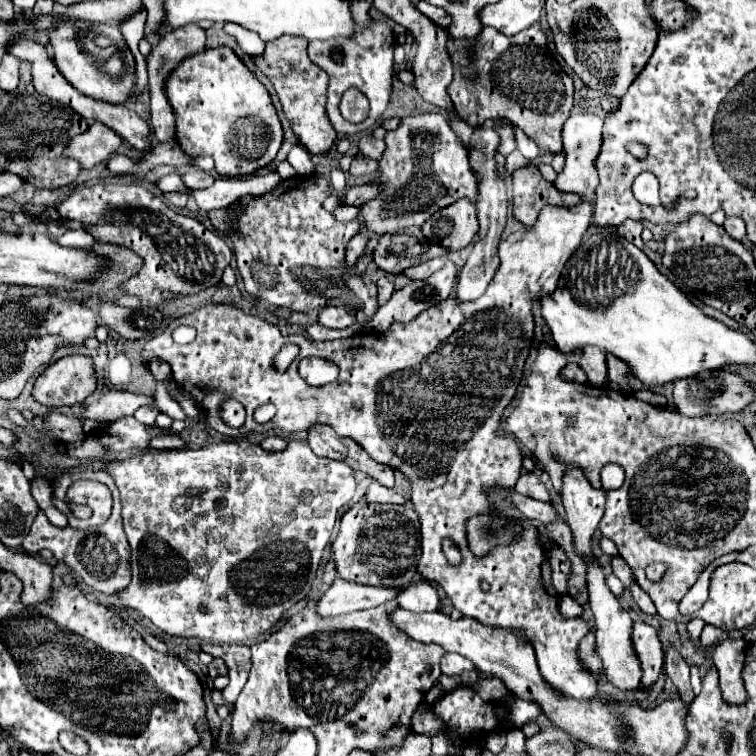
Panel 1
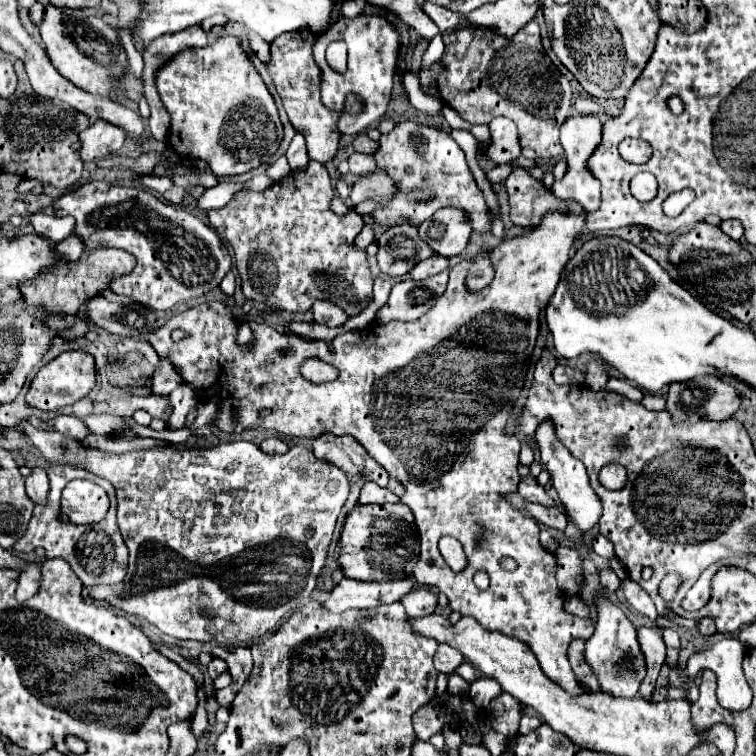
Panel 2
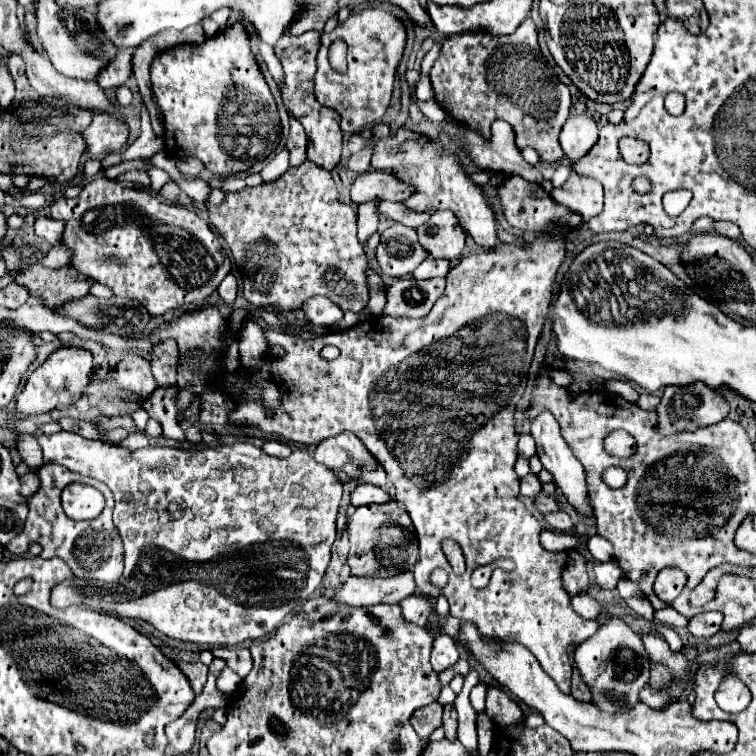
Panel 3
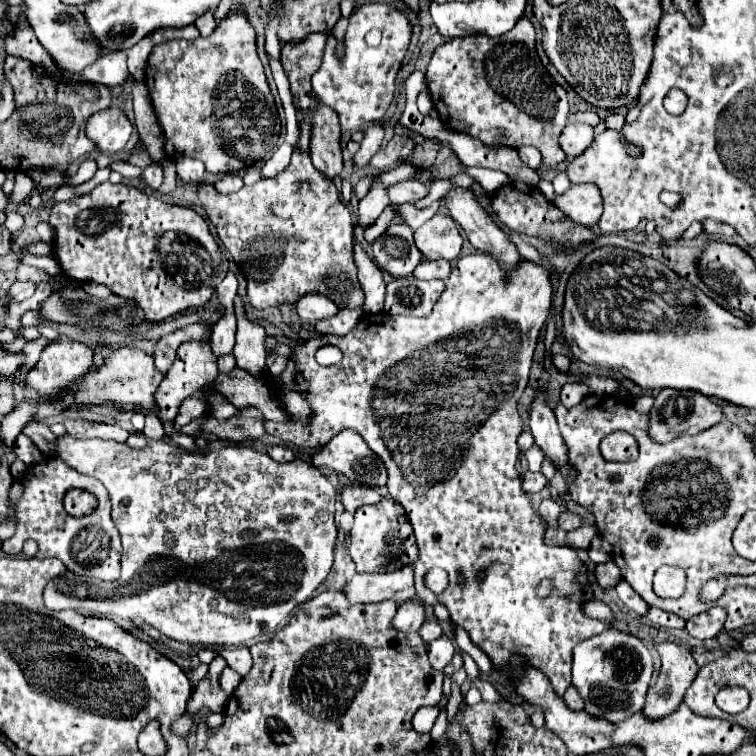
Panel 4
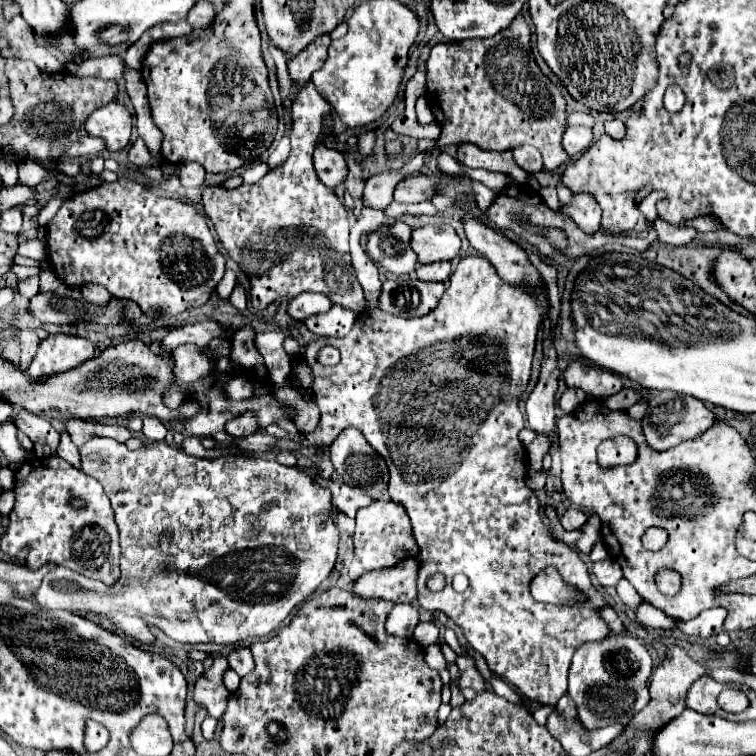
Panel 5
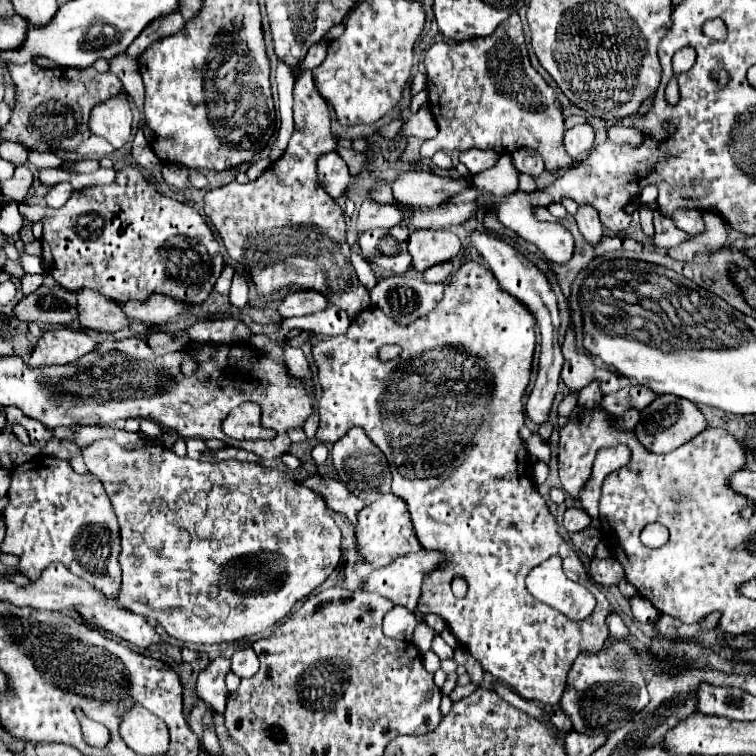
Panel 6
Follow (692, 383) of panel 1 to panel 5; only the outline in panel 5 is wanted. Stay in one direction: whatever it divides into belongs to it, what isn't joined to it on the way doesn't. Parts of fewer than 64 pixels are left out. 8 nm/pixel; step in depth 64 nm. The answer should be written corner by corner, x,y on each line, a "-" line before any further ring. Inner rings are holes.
652,392
646,414
642,418
642,432
650,448
662,452
694,436
700,436
712,424
714,424
714,412
708,410
700,400
694,400
692,396
678,396
676,392

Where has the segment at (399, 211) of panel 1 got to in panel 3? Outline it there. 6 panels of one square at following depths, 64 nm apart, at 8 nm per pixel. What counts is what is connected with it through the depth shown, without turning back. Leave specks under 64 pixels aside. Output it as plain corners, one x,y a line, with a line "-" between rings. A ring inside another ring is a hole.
398,130
396,134
382,138
374,146
372,166
380,168
380,170
392,170
392,172
396,172
398,178
402,178
404,182
410,182
418,188
418,192
414,196
410,196
410,200
404,202
406,206
410,206
418,212
422,212
426,208
450,210
460,220
460,226
464,228
464,232
468,232
470,238
478,246
494,250
500,244
498,226
496,226
494,212
490,210
490,206
486,204
486,200
482,196
482,190
470,182
468,174
464,172
464,168
460,166
456,156
444,154
444,152
436,154
432,146
422,146
422,144
426,144
426,140
420,138
418,134
408,132
408,130

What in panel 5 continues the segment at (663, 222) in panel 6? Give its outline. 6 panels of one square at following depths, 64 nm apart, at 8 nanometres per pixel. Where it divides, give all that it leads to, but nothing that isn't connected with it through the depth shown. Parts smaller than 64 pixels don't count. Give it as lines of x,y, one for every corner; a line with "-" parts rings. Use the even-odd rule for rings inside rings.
656,218
654,226
660,234
660,242
670,244
670,246
686,246
696,236
694,228
676,228
676,226
664,222
662,218

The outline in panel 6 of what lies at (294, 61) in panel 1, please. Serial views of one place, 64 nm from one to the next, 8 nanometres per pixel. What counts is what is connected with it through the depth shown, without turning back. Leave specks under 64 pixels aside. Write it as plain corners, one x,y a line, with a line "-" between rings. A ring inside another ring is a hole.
320,40
318,44
314,44
314,46
308,50
306,58
302,60
300,68
302,68
302,70
314,70
318,64
322,64
322,60
326,58
326,48
328,48
328,44
326,44
324,40
-
328,152
322,156
322,160
318,160
318,180
334,200
346,192
350,174
348,166
336,152

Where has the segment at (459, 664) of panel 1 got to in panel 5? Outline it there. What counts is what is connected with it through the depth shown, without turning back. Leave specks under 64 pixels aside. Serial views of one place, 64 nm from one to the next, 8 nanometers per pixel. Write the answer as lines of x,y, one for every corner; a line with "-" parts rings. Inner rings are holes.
432,644
426,648
426,664
434,670
444,670
446,668
446,660
438,648
438,644

